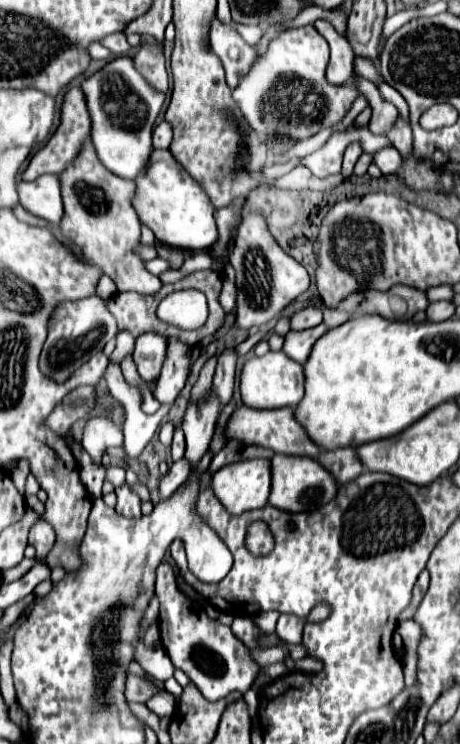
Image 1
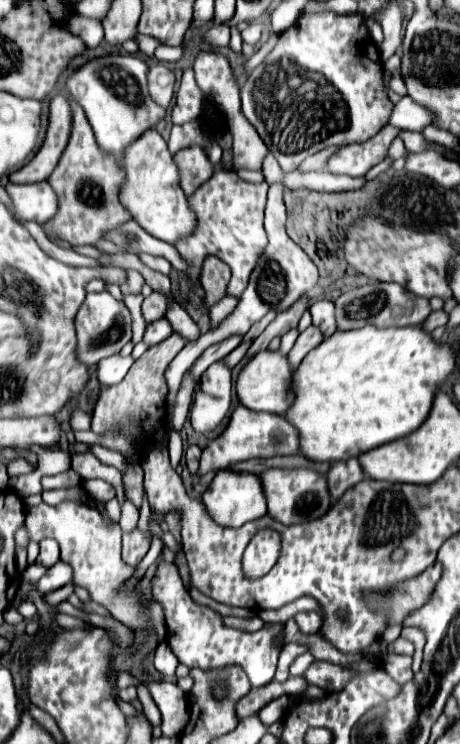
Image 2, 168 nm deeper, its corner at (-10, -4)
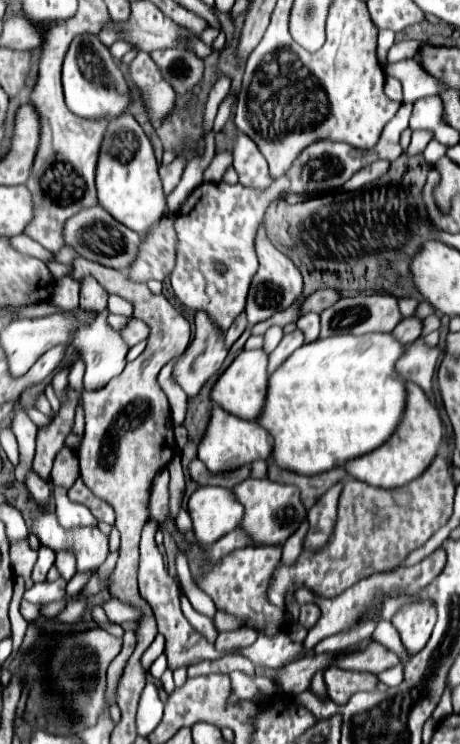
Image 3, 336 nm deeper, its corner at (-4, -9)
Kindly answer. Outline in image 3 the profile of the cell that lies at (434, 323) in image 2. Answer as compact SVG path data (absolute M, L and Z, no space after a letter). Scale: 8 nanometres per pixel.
M408 317L408 319L402 319L402 321L394 327L392 335L394 335L402 345L408 345L408 343L412 343L414 339L420 337L420 331L422 331L422 321L420 321L418 317Z

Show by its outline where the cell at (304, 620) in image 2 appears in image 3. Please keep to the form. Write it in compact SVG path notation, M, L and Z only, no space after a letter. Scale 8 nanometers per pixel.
M306 603L306 605L300 607L298 623L300 623L302 627L310 629L310 627L318 621L318 617L320 617L320 609L318 609L318 605L314 605L314 603Z

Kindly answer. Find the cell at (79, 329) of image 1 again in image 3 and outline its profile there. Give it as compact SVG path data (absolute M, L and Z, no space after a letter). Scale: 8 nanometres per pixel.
M92 275L80 279L80 309L102 311L106 309L106 301L108 301L108 291Z

